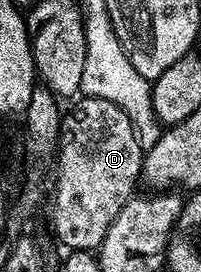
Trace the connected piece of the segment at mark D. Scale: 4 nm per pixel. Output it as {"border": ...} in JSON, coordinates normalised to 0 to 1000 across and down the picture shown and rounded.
{"border":[[[418,349],[373,379],[353,419],[308,434],[294,482],[294,559],[264,621],[274,713],[244,724],[254,857],[333,923],[473,923],[602,761],[677,706],[672,676],[697,676],[721,551],[602,393],[537,364]]]}

